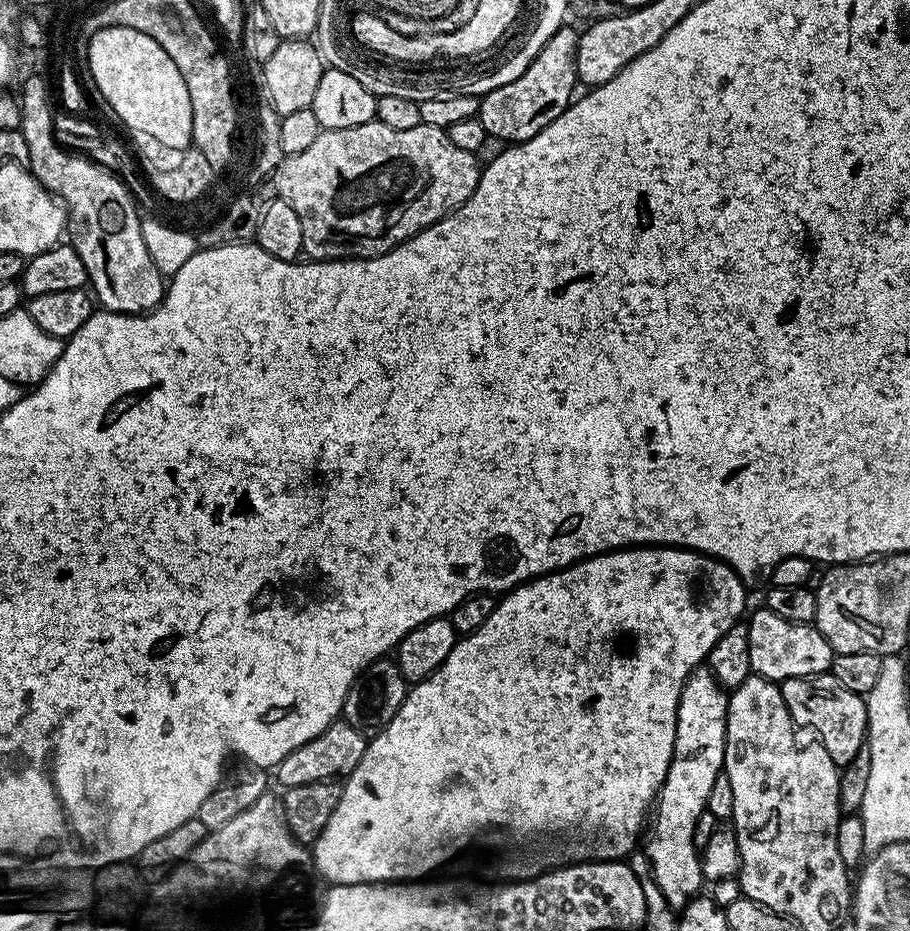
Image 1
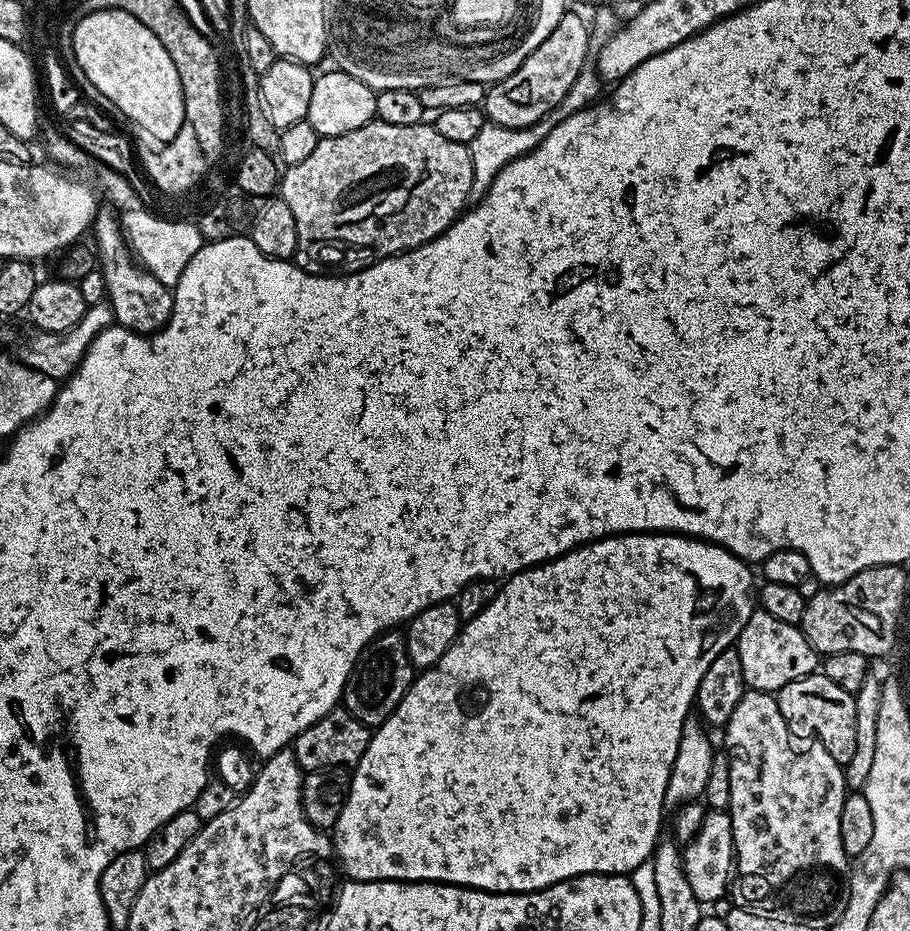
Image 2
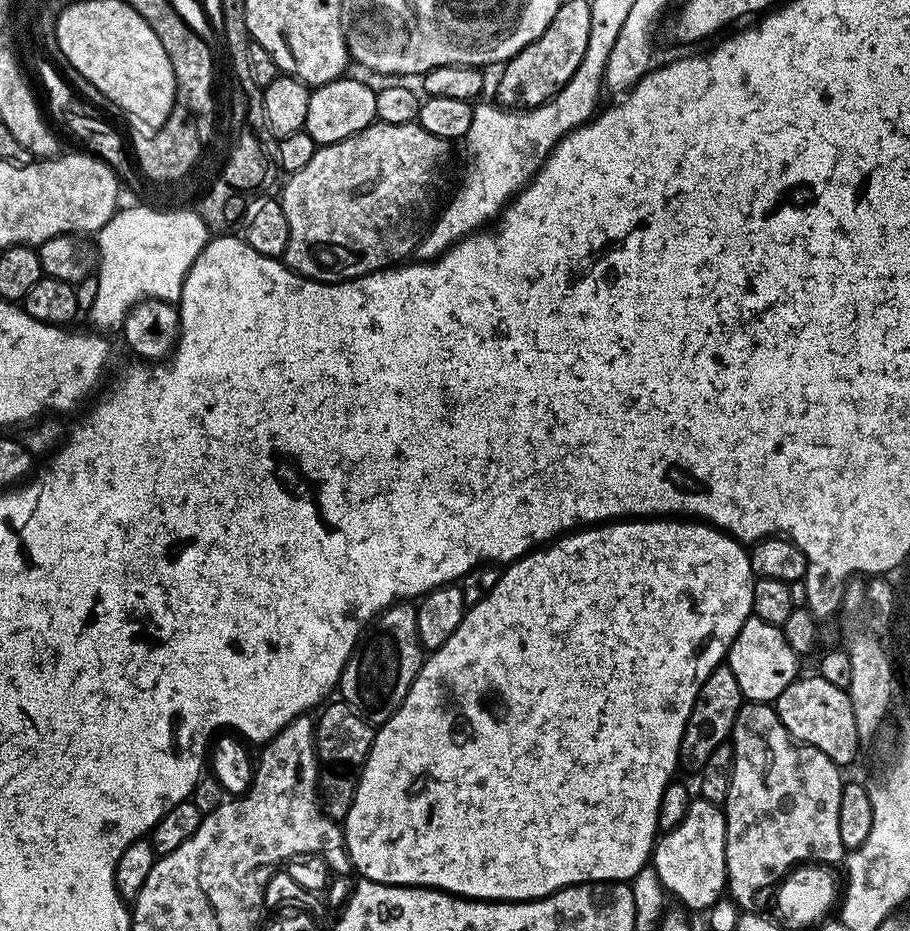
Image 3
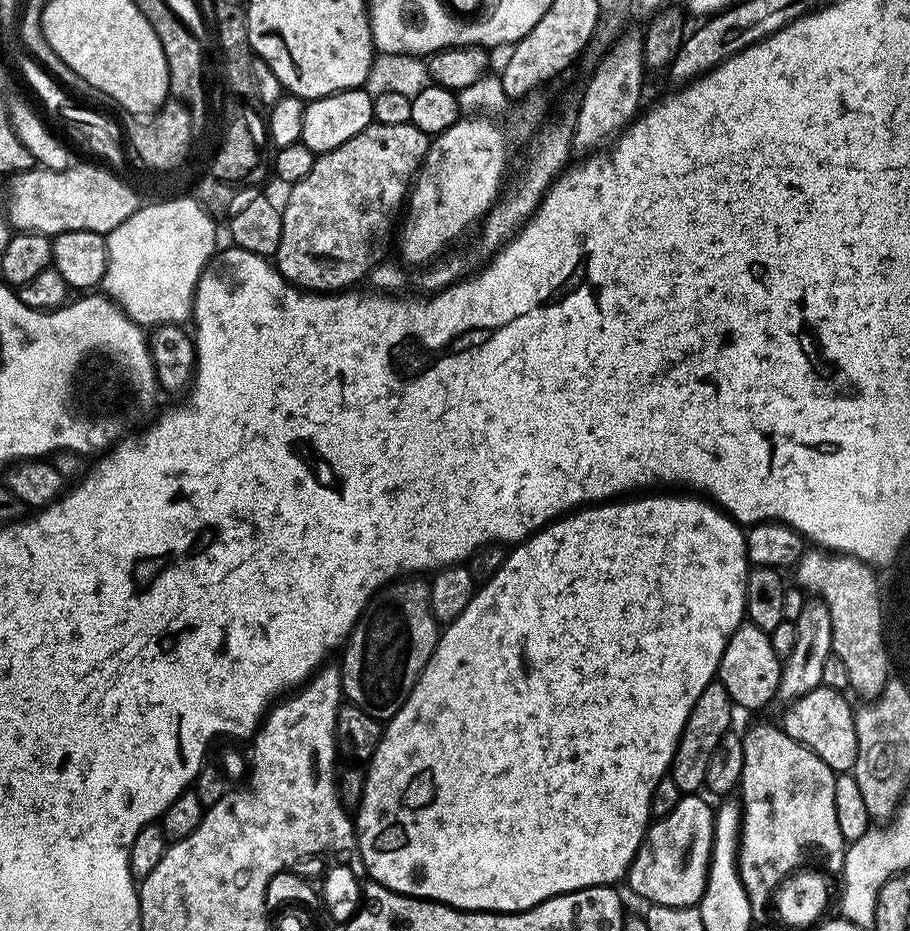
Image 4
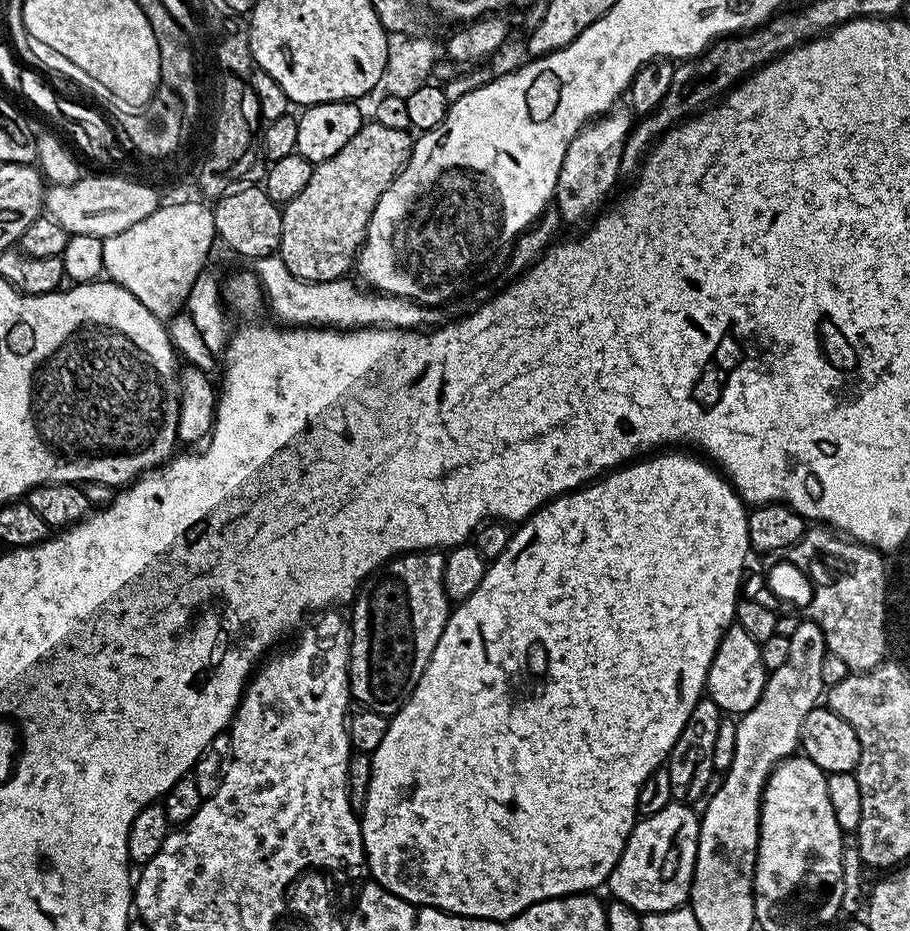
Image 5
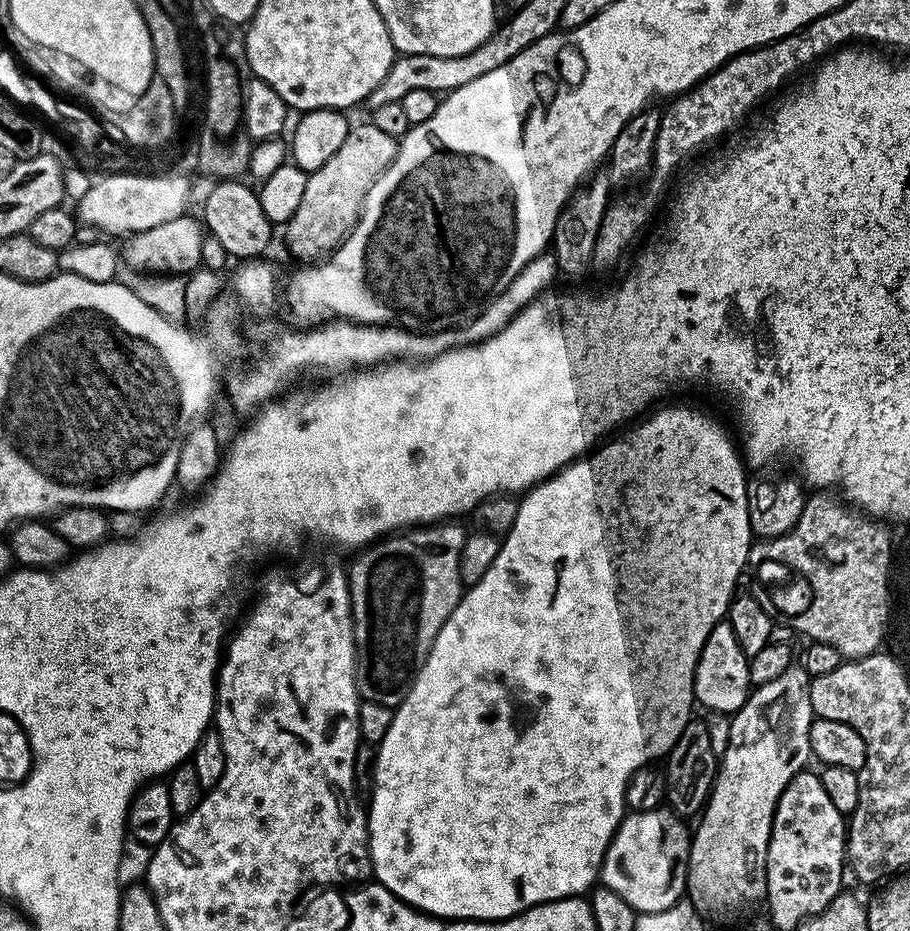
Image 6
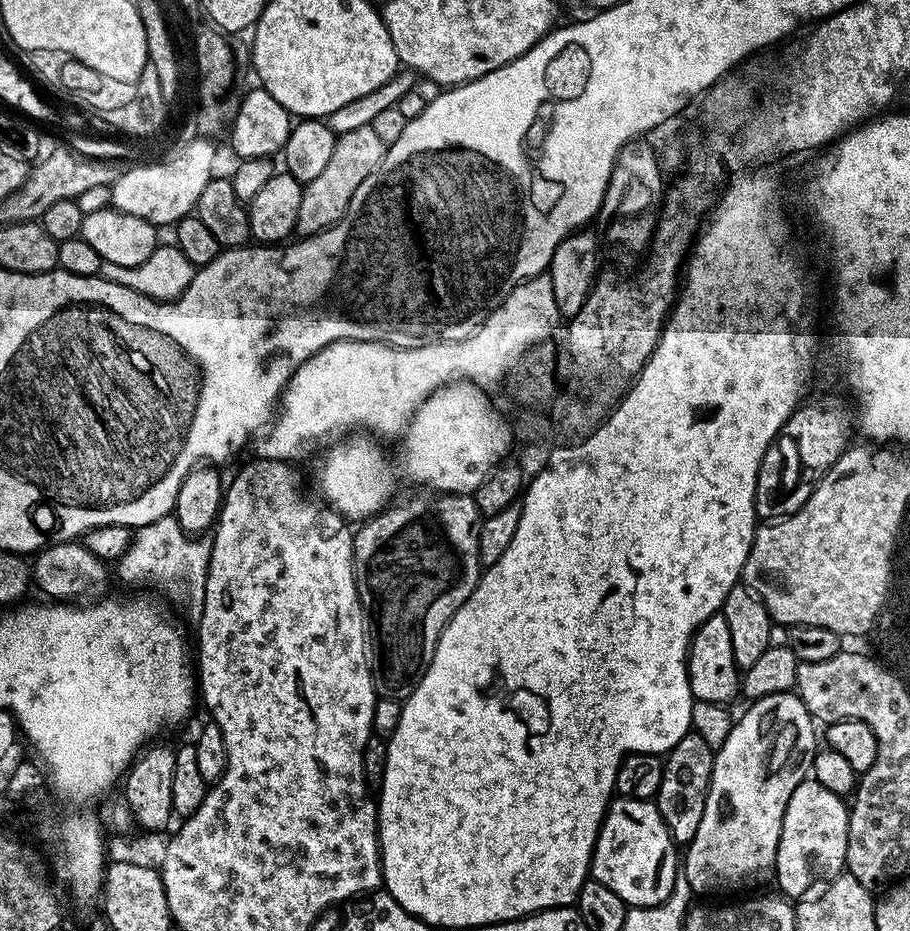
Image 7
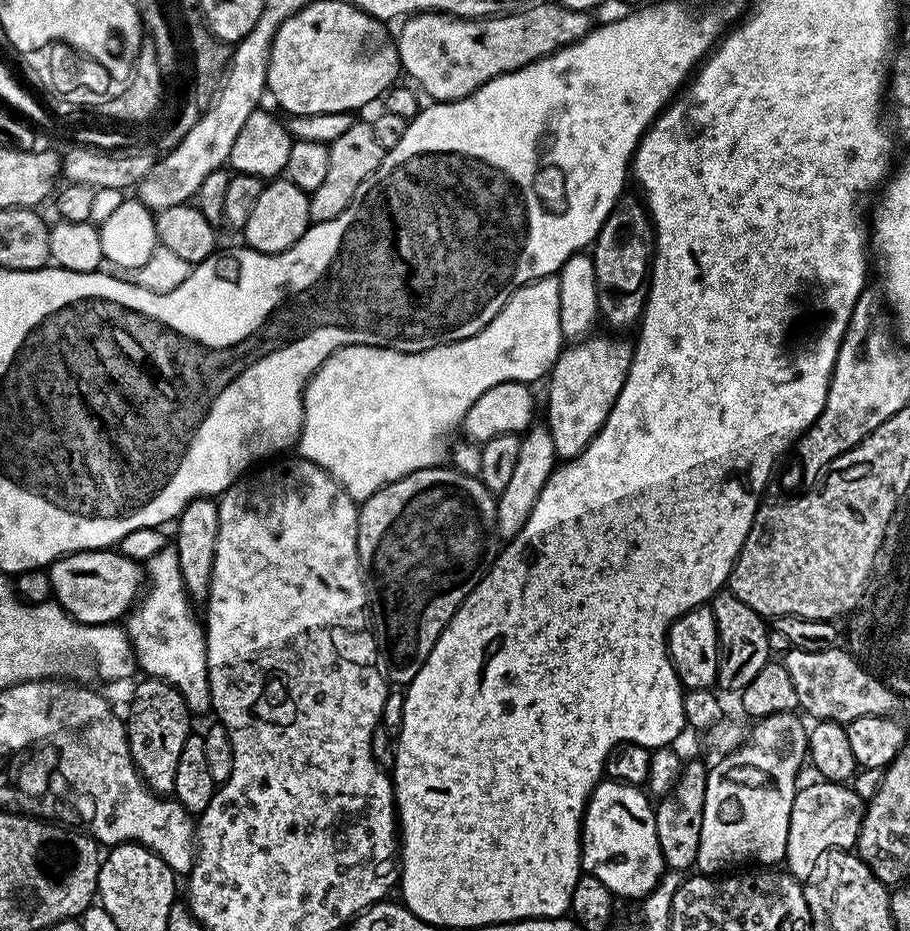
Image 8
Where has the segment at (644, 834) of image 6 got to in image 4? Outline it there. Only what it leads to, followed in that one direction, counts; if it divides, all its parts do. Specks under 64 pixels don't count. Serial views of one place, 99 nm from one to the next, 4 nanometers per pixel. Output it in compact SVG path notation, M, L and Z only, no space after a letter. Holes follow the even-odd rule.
M700 794L681 795L678 806L674 806L670 814L649 823L648 835L640 843L626 877L626 884L638 895L645 896L649 905L661 904L671 908L699 905L706 890L716 821L713 805L708 805L702 797Z

